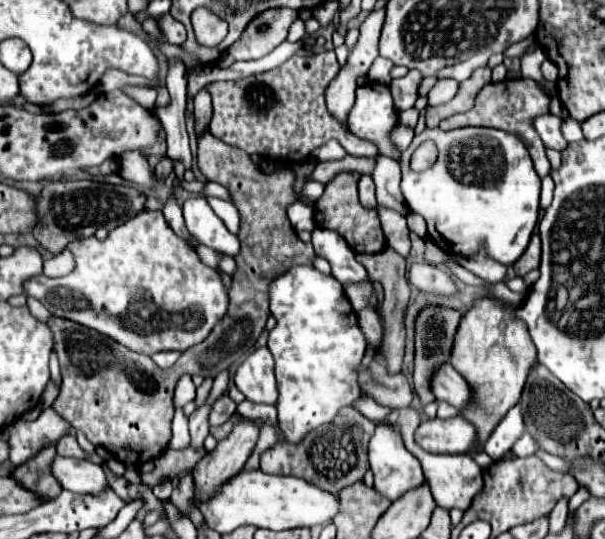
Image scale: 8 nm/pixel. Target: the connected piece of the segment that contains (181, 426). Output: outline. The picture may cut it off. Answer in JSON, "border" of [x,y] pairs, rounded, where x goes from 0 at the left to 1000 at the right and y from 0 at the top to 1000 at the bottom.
{"border":[[[304,763],[288,766],[288,785],[284,785],[284,833],[304,833],[314,826],[314,796],[311,796],[311,774]]]}

